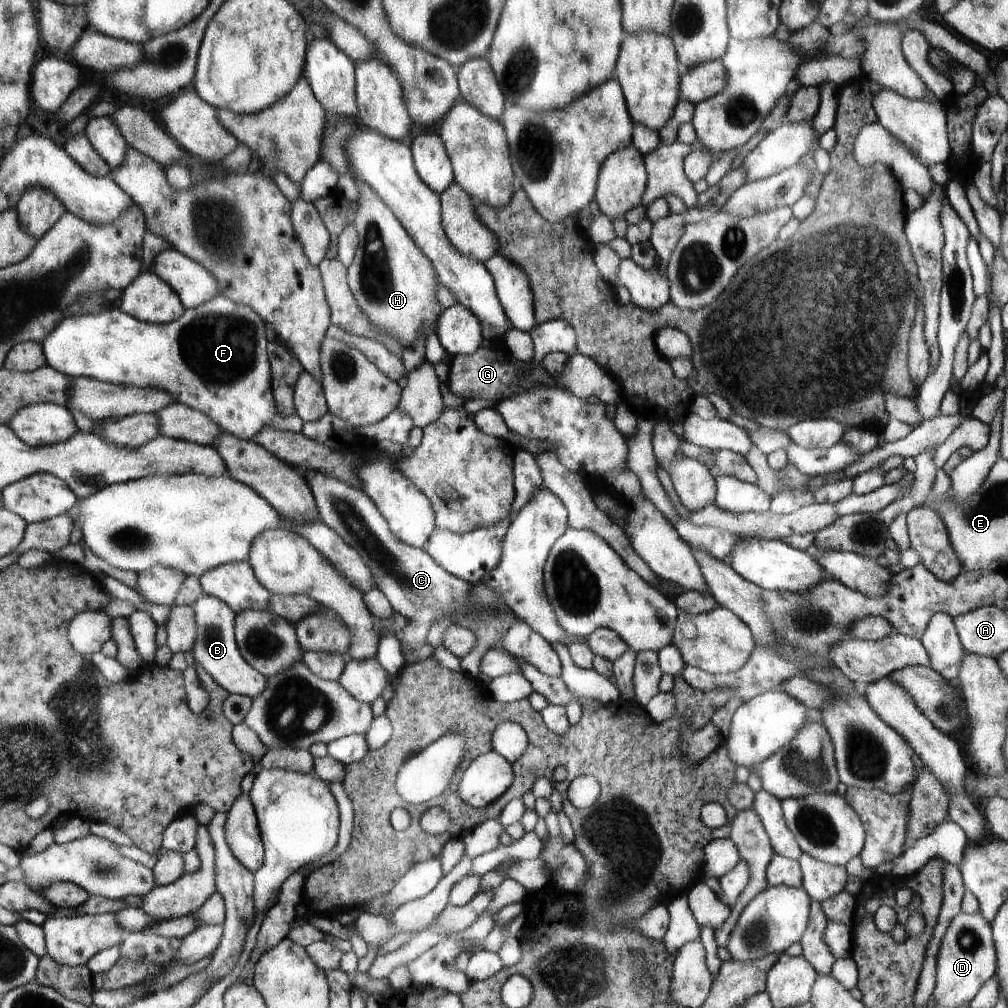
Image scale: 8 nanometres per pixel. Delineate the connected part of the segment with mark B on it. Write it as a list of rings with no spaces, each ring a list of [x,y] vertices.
[[[204,595],[194,606],[198,621],[198,640],[192,651],[197,658],[197,666],[204,667],[217,681],[226,687],[231,694],[246,695],[248,700],[260,697],[267,688],[267,678],[261,671],[254,670],[242,654],[241,645],[237,639],[237,613],[222,598]]]

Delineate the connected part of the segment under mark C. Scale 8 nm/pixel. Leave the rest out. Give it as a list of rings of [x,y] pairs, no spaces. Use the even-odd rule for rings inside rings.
[[[294,466],[312,491],[320,510],[321,520],[332,530],[337,531],[348,546],[363,558],[369,566],[377,588],[386,596],[394,611],[408,620],[408,625],[400,632],[401,648],[404,651],[417,651],[422,648],[430,626],[443,614],[457,610],[462,623],[458,626],[472,630],[477,636],[477,644],[464,658],[461,658],[462,670],[473,679],[479,678],[480,669],[475,667],[481,656],[516,622],[522,621],[512,613],[492,615],[491,613],[472,613],[469,610],[471,584],[448,574],[434,559],[421,548],[402,542],[393,532],[375,502],[360,488],[331,477],[322,471],[305,471]]]

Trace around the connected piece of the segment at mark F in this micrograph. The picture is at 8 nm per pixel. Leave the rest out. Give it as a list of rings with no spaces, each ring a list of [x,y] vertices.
[[[218,295],[211,301],[208,301],[205,305],[200,305],[197,309],[187,309],[184,316],[176,322],[161,325],[158,323],[149,323],[142,319],[129,315],[121,309],[120,306],[110,306],[106,310],[102,310],[99,315],[85,314],[82,316],[71,316],[66,318],[54,328],[53,333],[50,333],[46,340],[42,343],[44,345],[47,359],[50,365],[57,368],[63,373],[69,374],[71,377],[92,377],[98,380],[111,382],[114,384],[128,385],[131,387],[140,388],[157,388],[160,390],[170,391],[177,396],[178,403],[186,403],[188,406],[195,409],[206,411],[225,431],[239,436],[240,438],[248,440],[254,439],[257,432],[264,426],[274,427],[281,431],[292,431],[293,433],[300,433],[303,429],[303,420],[294,413],[286,418],[281,418],[275,412],[275,402],[272,396],[272,379],[270,378],[270,365],[268,357],[268,340],[266,334],[266,322],[250,307],[237,303],[234,299],[231,299],[228,295]]]

